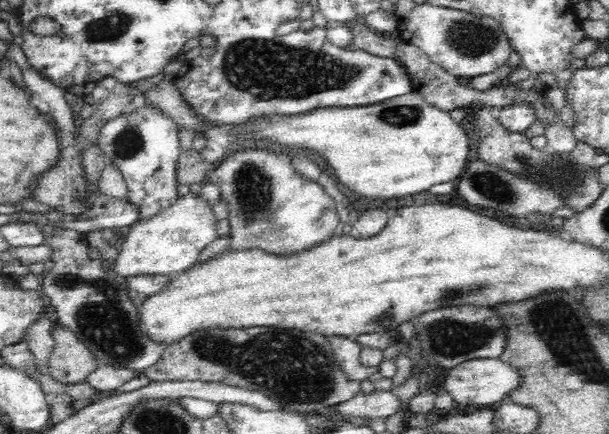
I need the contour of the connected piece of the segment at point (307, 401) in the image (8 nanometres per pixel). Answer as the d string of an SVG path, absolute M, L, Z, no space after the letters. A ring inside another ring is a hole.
M277 327L209 329L193 333L193 337L187 337L177 345L169 345L163 357L143 375L155 383L201 381L257 391L283 411L295 411L299 415L323 415L325 409L341 405L363 393L363 381L351 379L351 373L337 363L337 357L321 333Z

